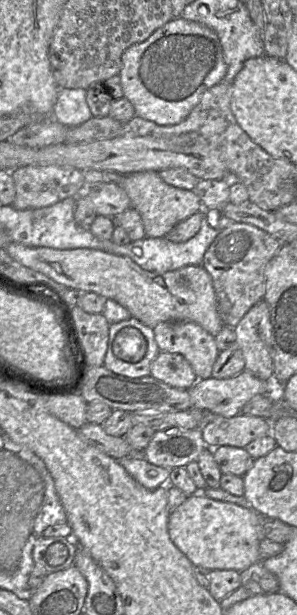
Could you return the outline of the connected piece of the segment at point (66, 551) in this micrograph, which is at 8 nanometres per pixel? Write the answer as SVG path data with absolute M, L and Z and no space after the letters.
M41 537L34 545L32 557L49 574L74 565L76 551L77 544L72 538Z

